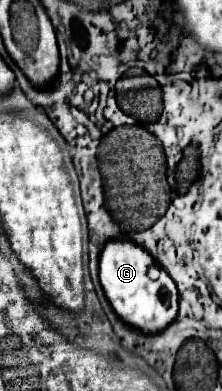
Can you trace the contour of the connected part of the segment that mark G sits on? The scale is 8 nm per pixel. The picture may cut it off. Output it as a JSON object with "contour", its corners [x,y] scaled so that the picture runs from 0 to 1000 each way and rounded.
{"contour":[[[491,611],[446,657],[446,714],[518,801],[590,836],[653,852],[743,841],[797,806],[797,734],[743,688],[725,688],[725,724],[662,708],[662,683],[689,668],[644,627],[572,611]]]}

